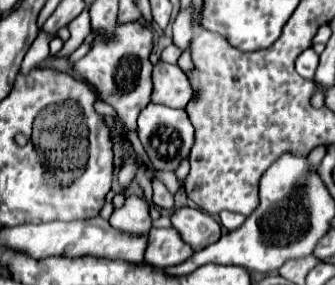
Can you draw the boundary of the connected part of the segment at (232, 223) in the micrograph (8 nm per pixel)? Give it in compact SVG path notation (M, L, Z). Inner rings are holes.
M222 211L222 213L220 213L220 223L222 223L228 231L238 229L244 221L246 221L246 217L240 215L240 213L228 213L228 211Z

